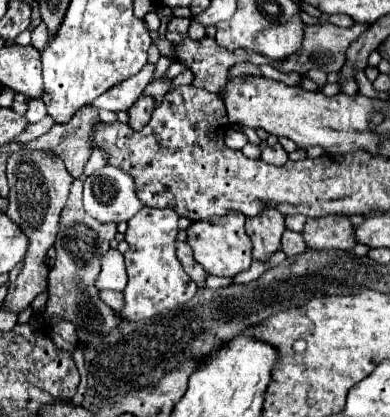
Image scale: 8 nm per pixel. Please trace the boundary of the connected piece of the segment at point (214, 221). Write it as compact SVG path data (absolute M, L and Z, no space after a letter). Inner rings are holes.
M230 212L226 216L208 218L194 222L188 232L188 244L194 250L194 258L204 266L208 274L214 276L236 276L252 264L252 242L244 230L246 216L240 212Z

